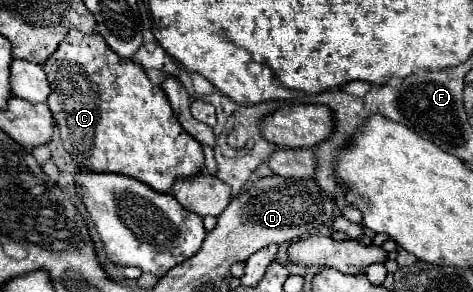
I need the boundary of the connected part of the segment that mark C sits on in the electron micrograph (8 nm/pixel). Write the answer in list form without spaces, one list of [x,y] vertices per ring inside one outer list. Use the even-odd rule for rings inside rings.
[[[76,29],[68,31],[56,53],[42,67],[52,83],[52,95],[46,103],[54,113],[64,149],[80,165],[80,169],[88,169],[92,173],[128,175],[158,193],[168,193],[178,177],[192,177],[194,173],[200,173],[204,165],[202,145],[182,129],[164,91],[146,77],[142,67],[116,55],[100,33],[84,35]]]

